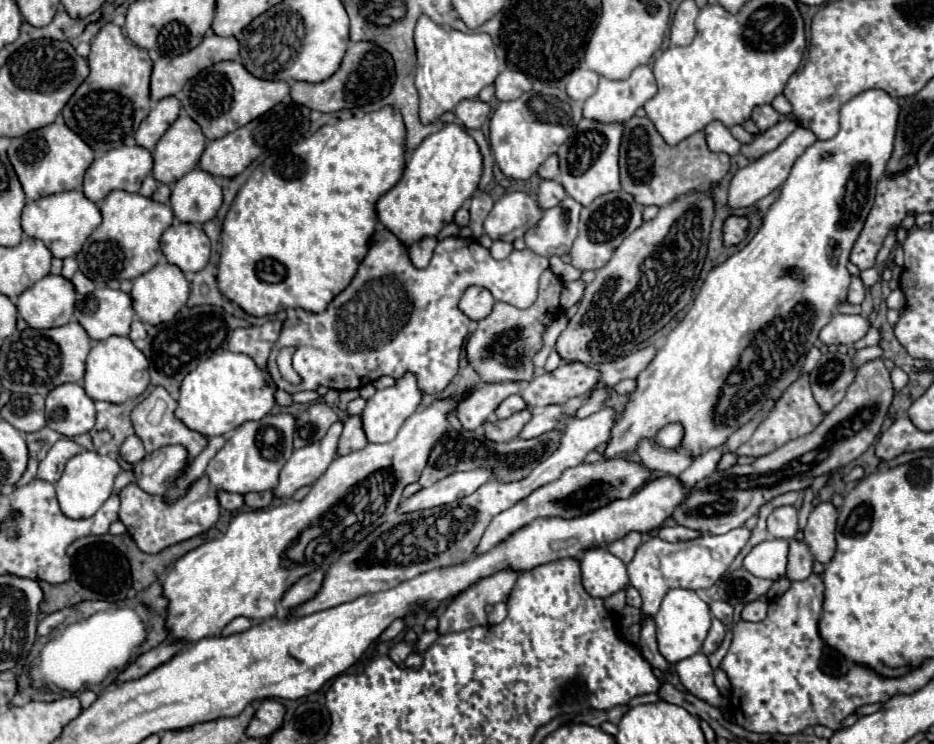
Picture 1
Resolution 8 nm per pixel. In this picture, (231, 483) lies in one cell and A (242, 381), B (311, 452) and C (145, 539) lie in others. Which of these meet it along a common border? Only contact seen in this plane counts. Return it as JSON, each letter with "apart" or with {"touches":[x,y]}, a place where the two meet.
{"A":{"touches":[248,420]},"B":{"touches":[282,468]},"C":{"touches":[210,483]}}

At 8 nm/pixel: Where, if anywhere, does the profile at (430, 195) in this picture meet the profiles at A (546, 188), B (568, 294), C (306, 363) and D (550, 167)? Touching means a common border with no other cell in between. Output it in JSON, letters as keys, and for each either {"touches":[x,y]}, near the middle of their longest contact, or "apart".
{"A":"apart","B":"apart","C":{"touches":[393,233]},"D":"apart"}

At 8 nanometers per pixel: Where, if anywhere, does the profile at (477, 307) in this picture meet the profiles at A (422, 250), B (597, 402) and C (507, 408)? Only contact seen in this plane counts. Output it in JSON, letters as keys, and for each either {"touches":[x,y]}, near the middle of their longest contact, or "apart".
{"A":"apart","B":"apart","C":"apart"}

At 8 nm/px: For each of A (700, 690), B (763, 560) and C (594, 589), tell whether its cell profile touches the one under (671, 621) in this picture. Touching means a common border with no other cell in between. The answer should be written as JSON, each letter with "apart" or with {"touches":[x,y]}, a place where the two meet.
{"A":{"touches":[686,657]},"B":"apart","C":"apart"}

